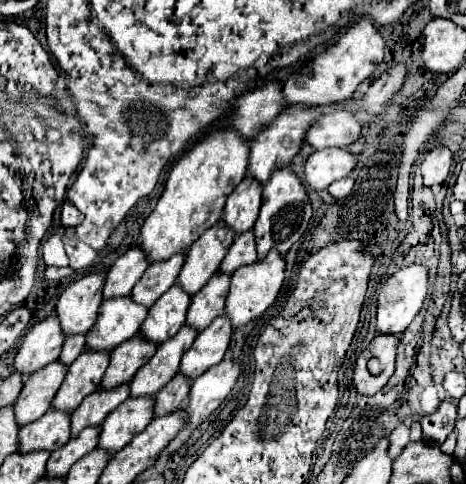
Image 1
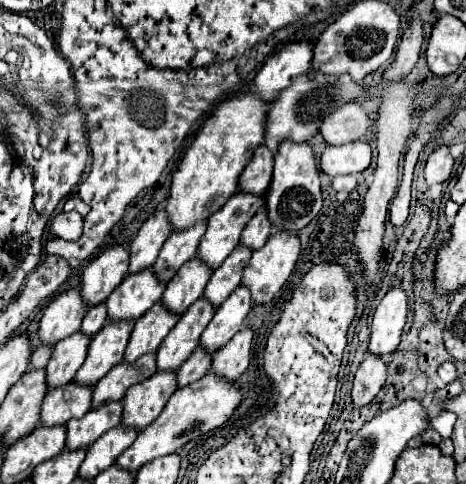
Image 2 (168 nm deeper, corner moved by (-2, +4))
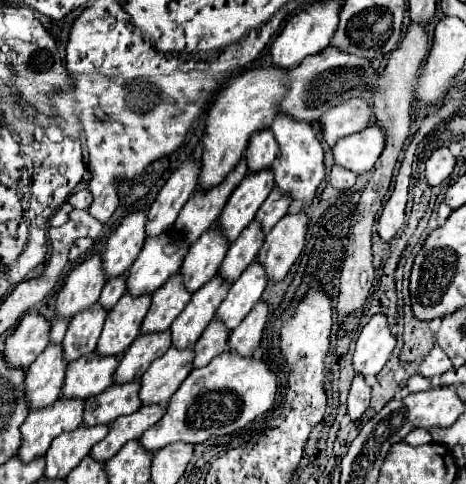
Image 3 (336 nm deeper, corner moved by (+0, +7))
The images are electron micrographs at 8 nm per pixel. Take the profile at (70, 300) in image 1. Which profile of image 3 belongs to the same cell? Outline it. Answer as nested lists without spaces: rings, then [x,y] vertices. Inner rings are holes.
[[[138,211],[128,215],[120,227],[108,237],[102,253],[102,271],[106,277],[120,277],[130,267],[130,261],[138,257],[146,241],[146,213]]]

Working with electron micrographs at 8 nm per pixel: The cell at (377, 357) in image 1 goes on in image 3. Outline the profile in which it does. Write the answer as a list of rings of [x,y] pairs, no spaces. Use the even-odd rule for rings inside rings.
[[[356,375],[350,387],[350,395],[348,395],[348,415],[352,419],[360,419],[364,411],[368,409],[368,403],[370,403],[370,387],[364,375]]]

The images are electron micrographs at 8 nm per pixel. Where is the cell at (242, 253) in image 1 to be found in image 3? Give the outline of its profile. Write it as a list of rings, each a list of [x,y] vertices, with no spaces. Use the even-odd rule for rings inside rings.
[[[274,189],[266,197],[264,205],[258,209],[254,221],[260,223],[264,233],[270,233],[270,229],[280,221],[280,217],[284,217],[288,213],[288,207],[290,207],[290,197],[282,197],[282,193],[278,193],[278,189]]]

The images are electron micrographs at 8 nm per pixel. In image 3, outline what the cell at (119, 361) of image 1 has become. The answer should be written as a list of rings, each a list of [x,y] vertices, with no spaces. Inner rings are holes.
[[[178,275],[170,277],[170,281],[166,281],[166,285],[158,289],[158,293],[152,293],[152,305],[140,325],[140,333],[148,335],[148,333],[162,333],[170,329],[172,321],[182,313],[190,297],[192,295],[186,293],[182,285],[178,285]]]

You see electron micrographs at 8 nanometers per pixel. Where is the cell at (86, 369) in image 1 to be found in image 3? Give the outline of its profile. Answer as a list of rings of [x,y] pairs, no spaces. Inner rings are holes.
[[[122,295],[122,299],[108,311],[96,353],[100,357],[122,355],[138,337],[138,329],[148,313],[148,307],[150,297],[142,297],[142,301],[130,301],[130,297]]]

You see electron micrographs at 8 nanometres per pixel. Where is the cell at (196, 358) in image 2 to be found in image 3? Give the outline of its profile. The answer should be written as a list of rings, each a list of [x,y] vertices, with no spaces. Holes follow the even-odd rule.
[[[214,317],[200,339],[194,345],[194,369],[208,365],[214,357],[224,353],[228,349],[228,331],[226,327]]]

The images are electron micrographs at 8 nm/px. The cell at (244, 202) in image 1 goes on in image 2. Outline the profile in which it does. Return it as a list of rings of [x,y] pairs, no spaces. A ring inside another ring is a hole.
[[[262,144],[252,160],[246,164],[242,176],[240,176],[240,190],[242,192],[252,192],[252,194],[264,194],[270,180],[272,180],[272,164],[274,164],[274,154]]]

